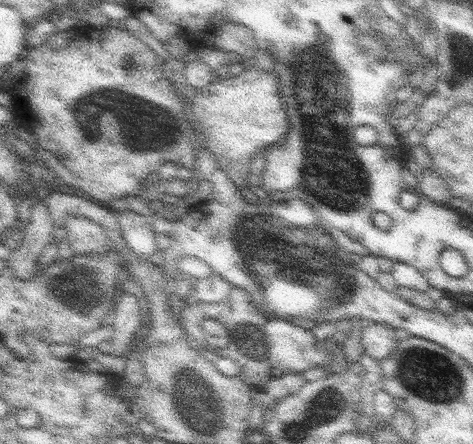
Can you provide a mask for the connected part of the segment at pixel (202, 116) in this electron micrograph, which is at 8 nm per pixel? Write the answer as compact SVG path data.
M255 68L243 70L239 76L229 76L227 80L213 82L203 90L195 90L191 110L201 126L213 160L227 174L237 190L247 184L251 160L257 154L267 152L273 144L281 142L289 126L275 74L259 72Z

